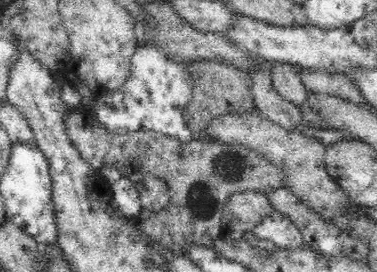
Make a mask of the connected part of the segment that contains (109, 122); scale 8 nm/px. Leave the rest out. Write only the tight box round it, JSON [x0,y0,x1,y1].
[90,43,194,143]

